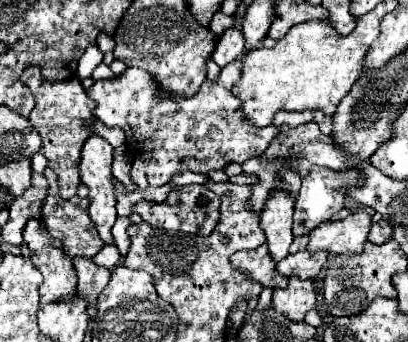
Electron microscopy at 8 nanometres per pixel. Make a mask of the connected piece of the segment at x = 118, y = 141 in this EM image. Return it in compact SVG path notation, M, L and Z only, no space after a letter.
M30 66L24 70L22 74L22 82L34 90L34 98L36 98L36 106L30 114L30 124L34 126L34 130L42 136L42 154L50 160L50 168L58 174L58 182L60 182L60 196L64 200L76 196L76 190L80 186L80 174L78 174L78 160L80 160L80 152L84 142L90 136L102 136L110 142L110 146L122 146L126 136L122 132L122 128L108 128L104 126L92 112L96 108L96 102L86 94L82 82L78 78L72 80L62 80L62 82L46 82L40 74L38 66Z

